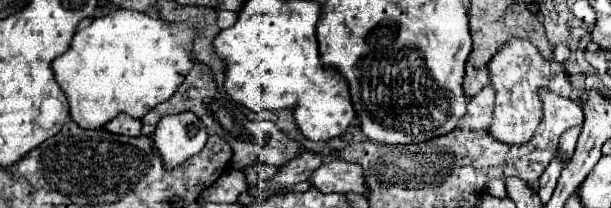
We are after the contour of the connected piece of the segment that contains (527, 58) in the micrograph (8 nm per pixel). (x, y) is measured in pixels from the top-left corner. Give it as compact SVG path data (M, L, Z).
M513 38L493 60L489 62L491 84L497 90L495 98L495 116L491 124L493 138L507 144L525 144L533 136L537 124L541 122L541 98L539 88L553 88L559 96L571 96L573 88L569 84L567 72L557 62L547 62L527 40Z

